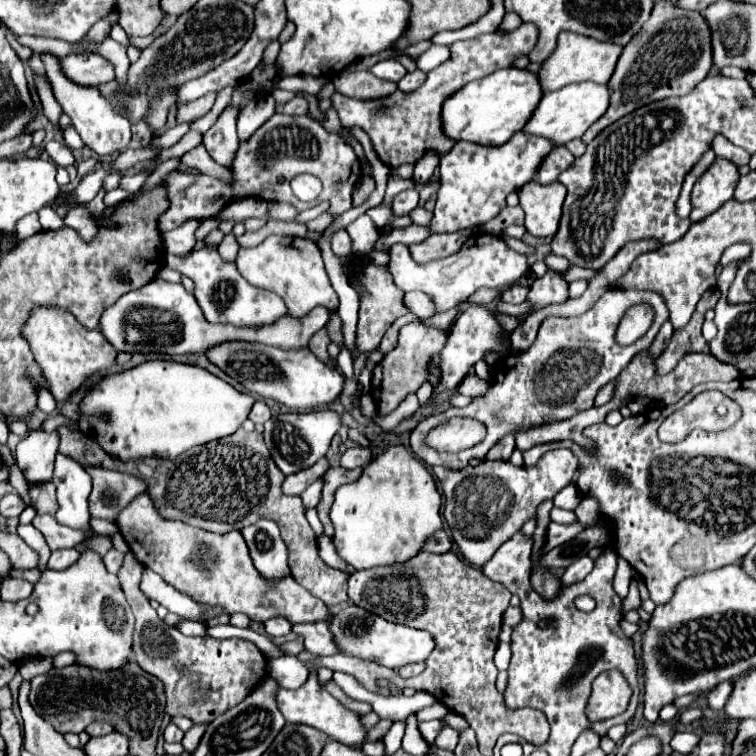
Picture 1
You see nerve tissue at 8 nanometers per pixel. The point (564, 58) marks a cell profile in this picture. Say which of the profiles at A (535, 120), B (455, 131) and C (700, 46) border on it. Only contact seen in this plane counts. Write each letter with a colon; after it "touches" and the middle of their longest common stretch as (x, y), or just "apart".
A: touches (575, 82)
B: touches (539, 83)
C: touches (615, 64)

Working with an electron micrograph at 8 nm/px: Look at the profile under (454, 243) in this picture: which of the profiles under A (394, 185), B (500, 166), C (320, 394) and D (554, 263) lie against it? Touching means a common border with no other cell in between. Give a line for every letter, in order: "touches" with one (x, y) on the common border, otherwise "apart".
A: apart
B: touches (442, 232)
C: apart
D: apart

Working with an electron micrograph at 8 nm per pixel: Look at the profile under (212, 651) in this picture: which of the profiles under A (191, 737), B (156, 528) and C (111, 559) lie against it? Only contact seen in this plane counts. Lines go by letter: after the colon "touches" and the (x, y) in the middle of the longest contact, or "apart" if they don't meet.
A: touches (201, 722)
B: touches (136, 559)
C: touches (122, 564)

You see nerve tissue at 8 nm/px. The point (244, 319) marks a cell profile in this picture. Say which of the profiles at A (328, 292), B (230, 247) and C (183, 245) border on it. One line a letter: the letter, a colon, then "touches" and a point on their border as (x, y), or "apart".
A: touches (261, 287)
B: touches (222, 257)
C: touches (182, 256)

